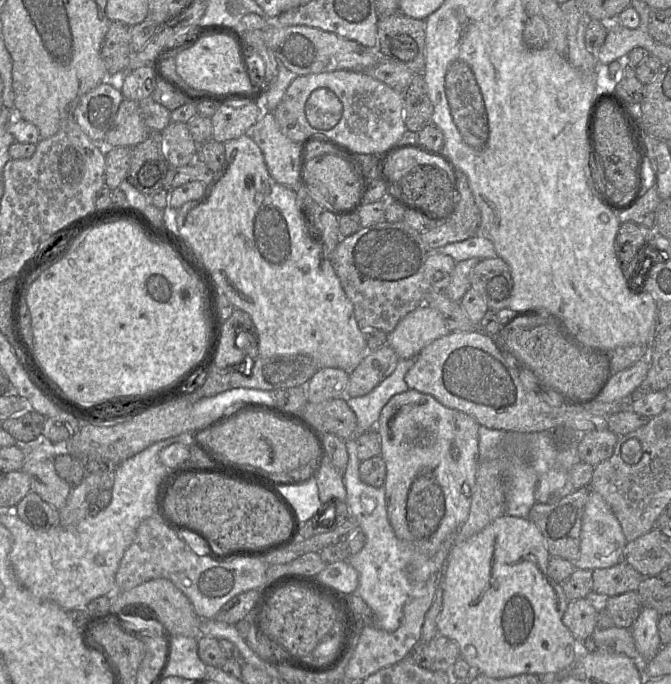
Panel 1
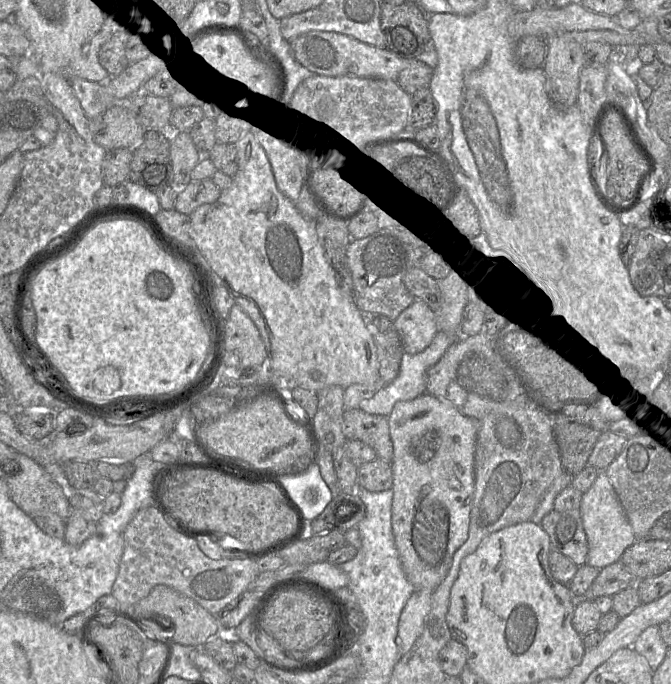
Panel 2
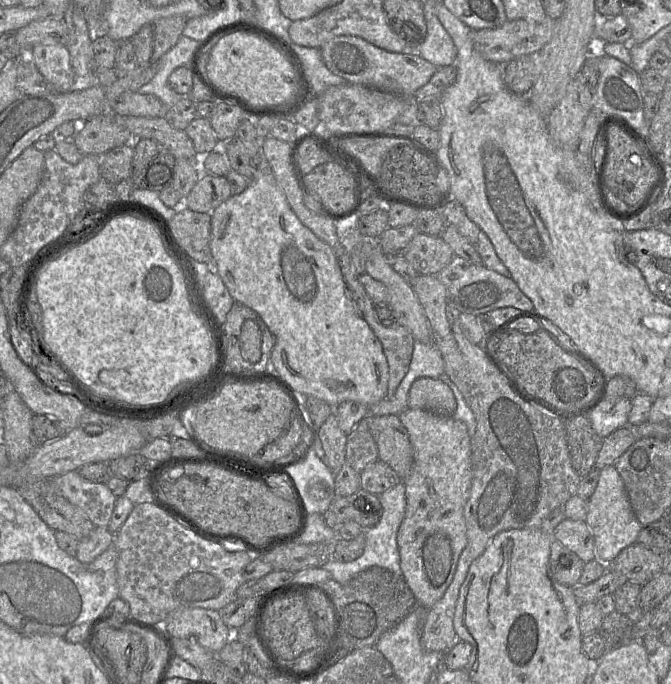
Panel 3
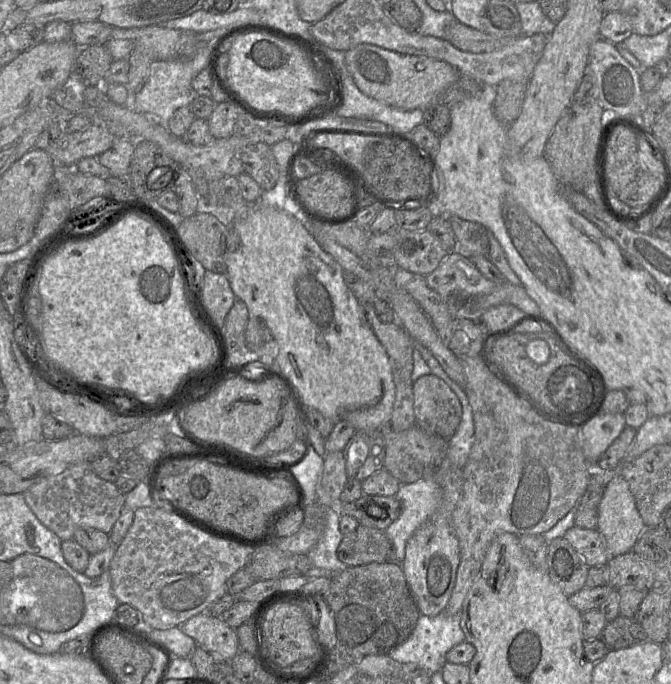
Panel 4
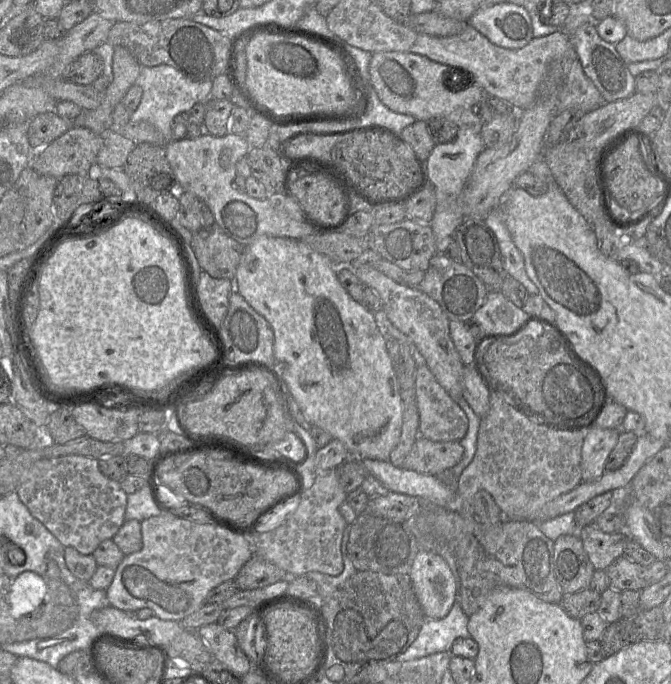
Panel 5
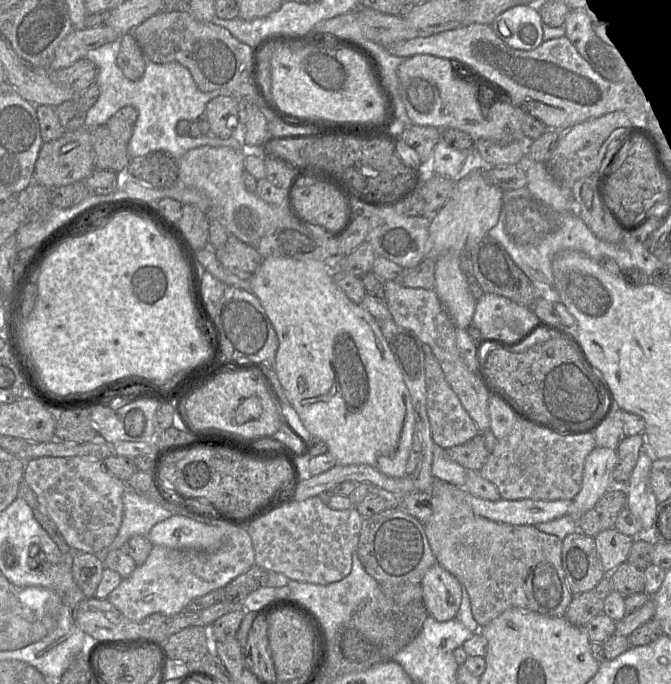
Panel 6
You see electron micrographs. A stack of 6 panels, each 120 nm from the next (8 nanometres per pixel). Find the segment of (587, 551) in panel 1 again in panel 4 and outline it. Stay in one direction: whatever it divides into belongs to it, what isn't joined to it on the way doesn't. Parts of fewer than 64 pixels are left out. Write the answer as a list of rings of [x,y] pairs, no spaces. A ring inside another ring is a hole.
[[[617,475],[605,486],[603,496],[597,506],[597,530],[604,537],[610,556],[632,551],[633,545],[646,529],[636,507],[635,498],[625,479]]]

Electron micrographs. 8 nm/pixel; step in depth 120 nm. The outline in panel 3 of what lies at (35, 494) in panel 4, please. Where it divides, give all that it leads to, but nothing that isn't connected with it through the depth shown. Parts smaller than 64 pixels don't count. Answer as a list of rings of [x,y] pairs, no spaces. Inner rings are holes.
[[[77,470],[53,478],[60,495],[79,507],[95,526],[108,527],[117,496],[106,483],[88,481]]]

